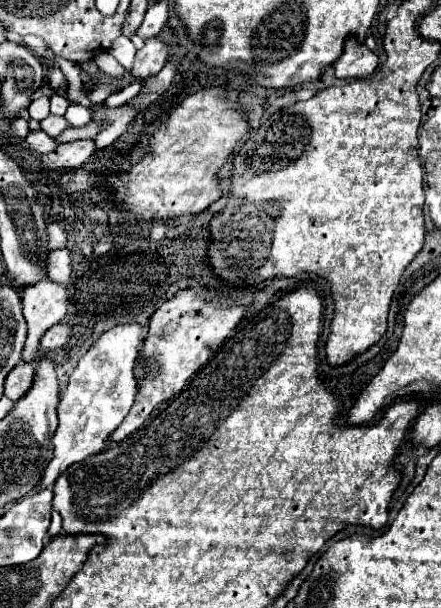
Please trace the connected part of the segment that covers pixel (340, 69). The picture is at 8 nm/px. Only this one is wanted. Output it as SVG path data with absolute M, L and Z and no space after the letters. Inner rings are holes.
M346 39L342 55L332 63L332 69L336 77L348 79L348 77L368 77L374 73L378 65L376 53L372 53L366 45L358 43L356 39Z

